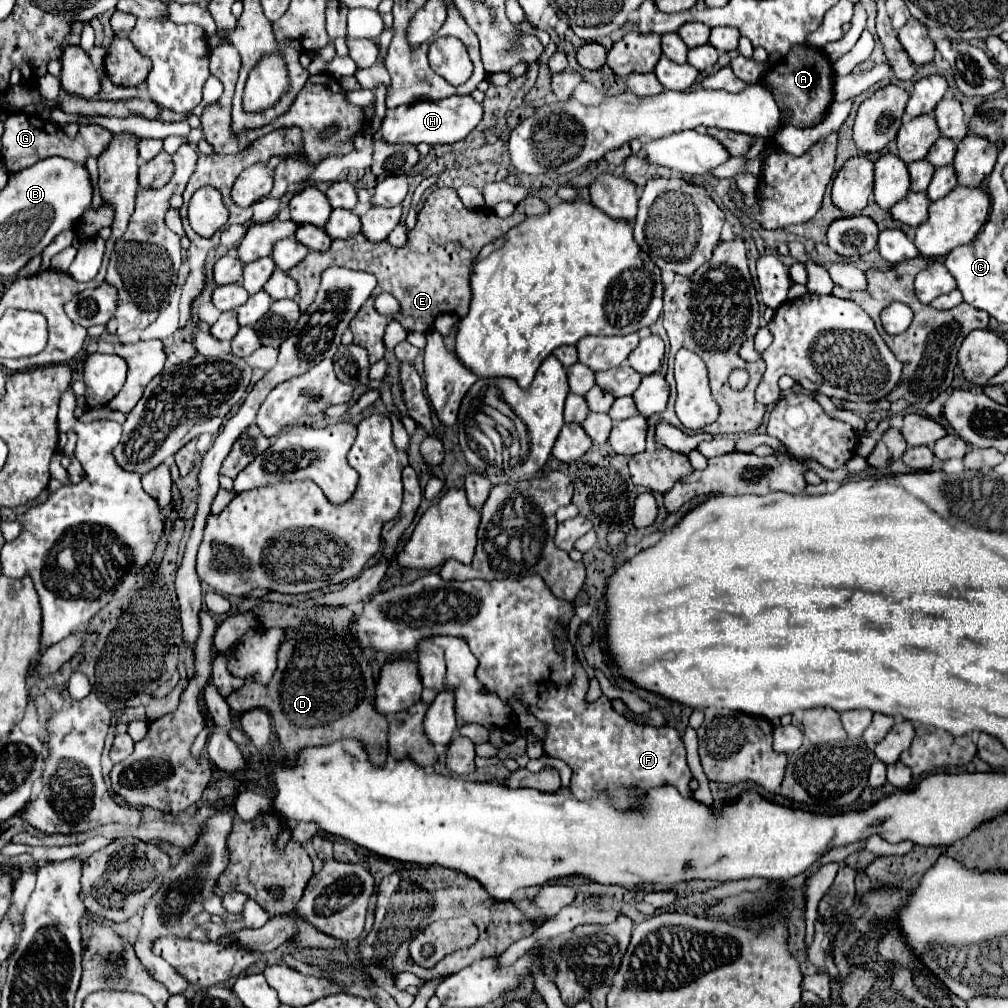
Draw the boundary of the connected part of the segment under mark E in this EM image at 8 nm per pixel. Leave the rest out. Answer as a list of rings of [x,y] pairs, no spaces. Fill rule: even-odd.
[[[443,187],[443,189],[435,189],[423,203],[417,215],[417,225],[409,233],[405,247],[397,249],[387,241],[373,245],[359,233],[345,241],[335,239],[331,243],[331,249],[325,253],[309,253],[305,261],[289,269],[287,275],[297,281],[299,285],[297,303],[301,311],[305,311],[315,299],[321,273],[327,267],[337,265],[337,267],[373,273],[377,277],[377,287],[373,295],[367,299],[367,303],[359,309],[357,317],[351,321],[351,333],[353,333],[353,343],[365,347],[369,353],[369,361],[377,363],[383,357],[383,331],[387,323],[391,323],[393,319],[397,319],[403,327],[411,331],[427,333],[433,327],[433,321],[443,313],[455,313],[459,319],[465,317],[469,309],[469,301],[471,301],[471,285],[469,285],[471,265],[477,259],[479,251],[487,243],[503,237],[509,229],[513,229],[527,217],[545,215],[547,211],[549,207],[541,199],[525,197],[521,203],[517,203],[513,215],[509,215],[507,219],[501,219],[489,209],[483,209],[483,211],[465,209],[455,189]],[[381,293],[393,295],[399,301],[403,315],[401,313],[381,315],[375,309],[375,297]]]

